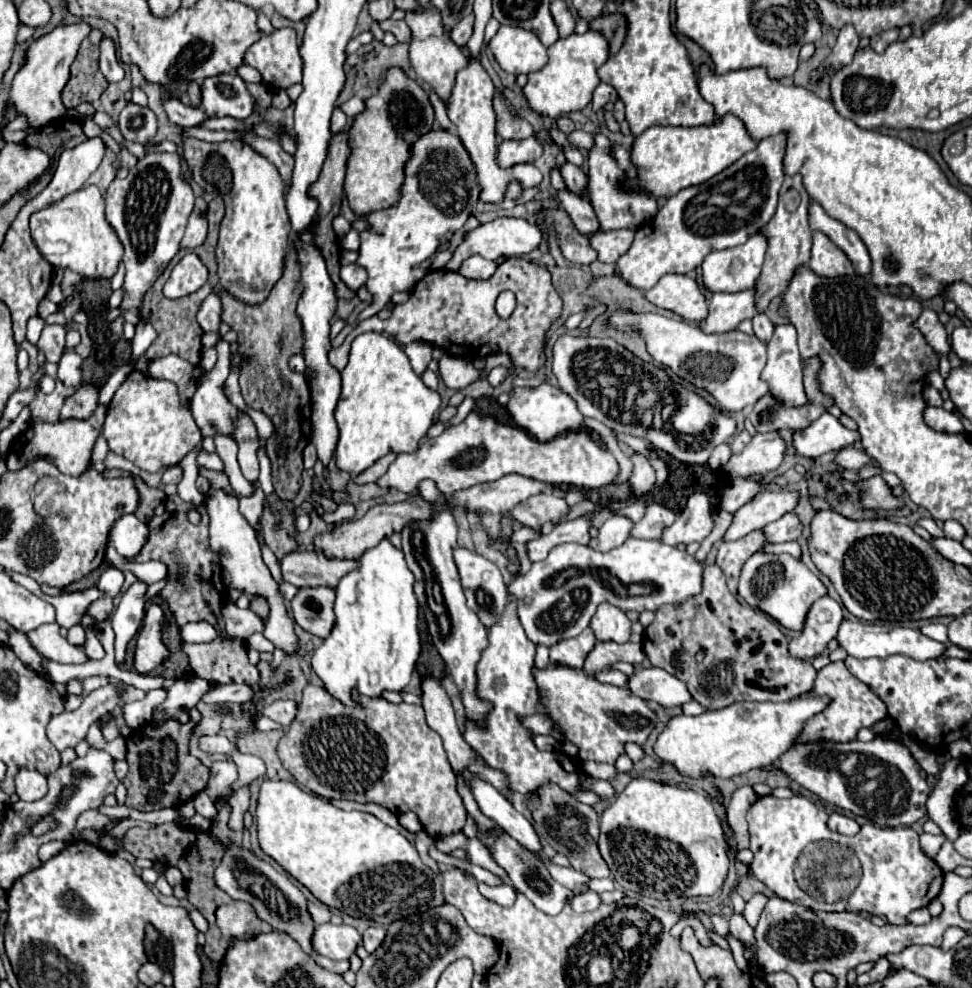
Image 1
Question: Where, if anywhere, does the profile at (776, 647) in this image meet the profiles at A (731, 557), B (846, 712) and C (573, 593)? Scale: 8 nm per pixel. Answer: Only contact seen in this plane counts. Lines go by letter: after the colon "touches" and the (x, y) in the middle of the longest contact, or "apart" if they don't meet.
A: touches (725, 580)
B: touches (814, 683)
C: touches (687, 598)

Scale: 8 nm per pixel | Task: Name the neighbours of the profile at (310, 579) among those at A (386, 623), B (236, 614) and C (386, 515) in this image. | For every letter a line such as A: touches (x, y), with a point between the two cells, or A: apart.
A: touches (348, 572)
B: apart
C: touches (333, 558)

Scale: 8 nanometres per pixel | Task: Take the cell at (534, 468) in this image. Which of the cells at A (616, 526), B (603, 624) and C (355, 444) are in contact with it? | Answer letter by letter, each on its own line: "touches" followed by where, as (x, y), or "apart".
A: apart
B: apart
C: touches (410, 452)

